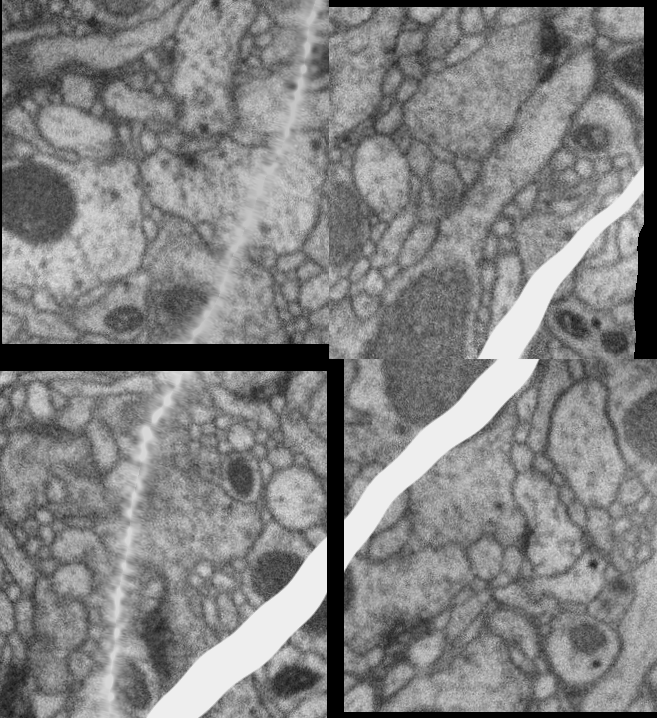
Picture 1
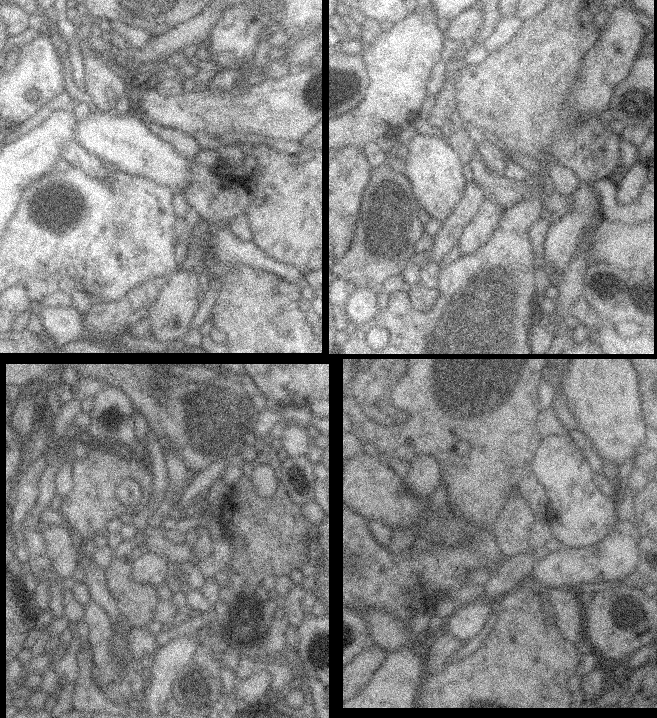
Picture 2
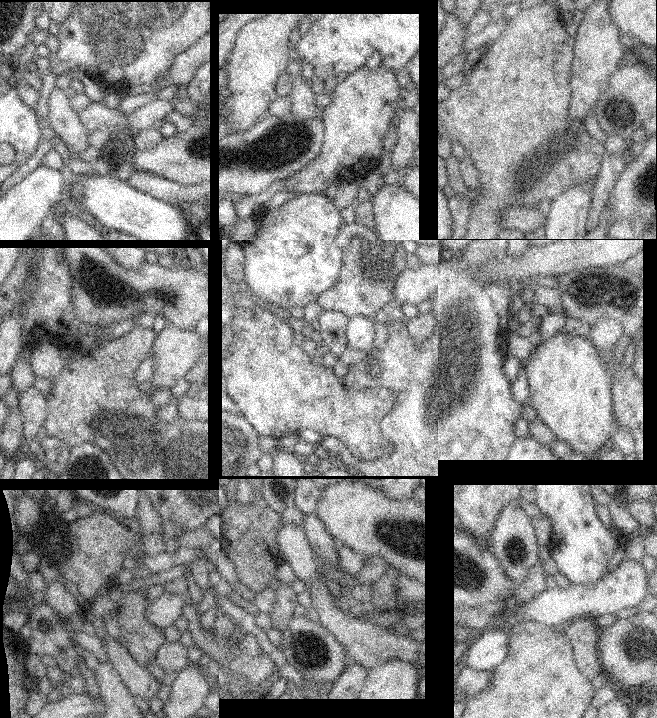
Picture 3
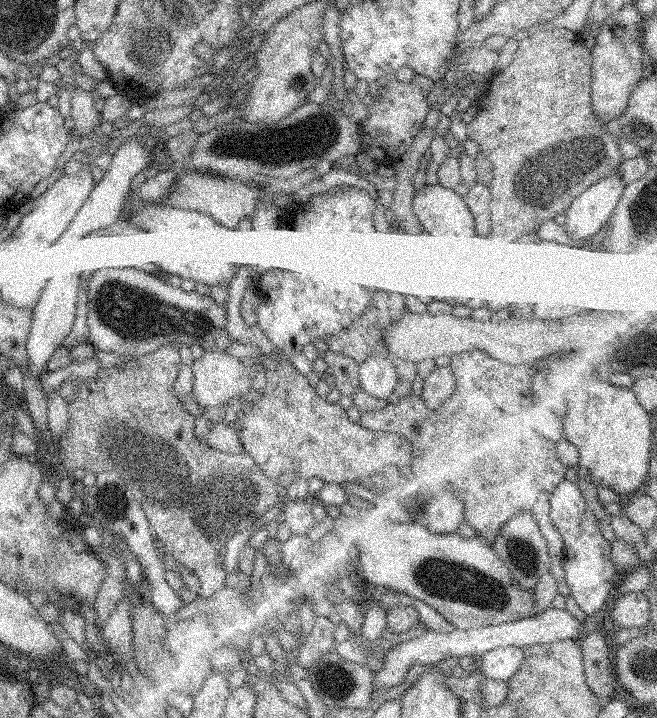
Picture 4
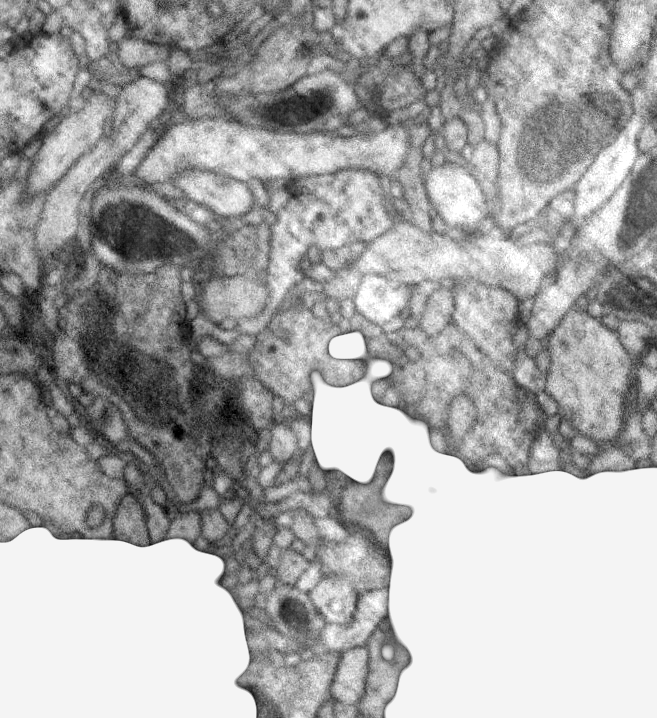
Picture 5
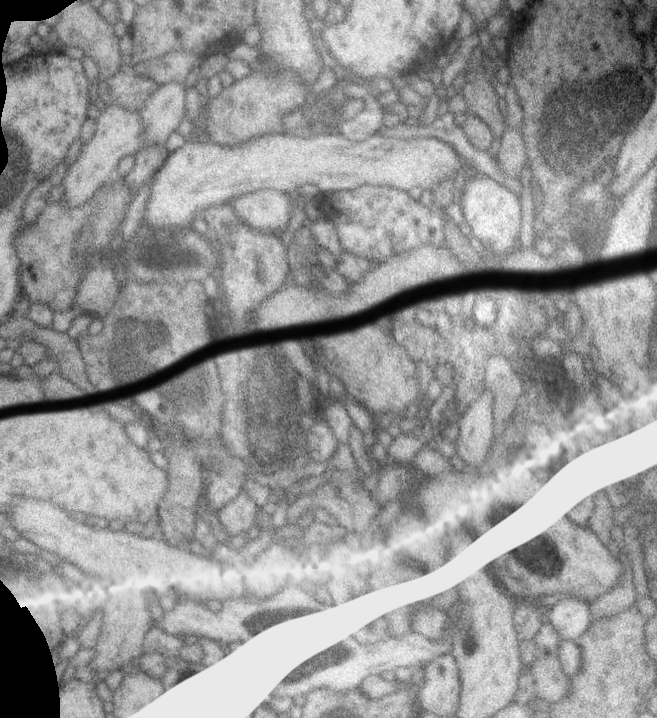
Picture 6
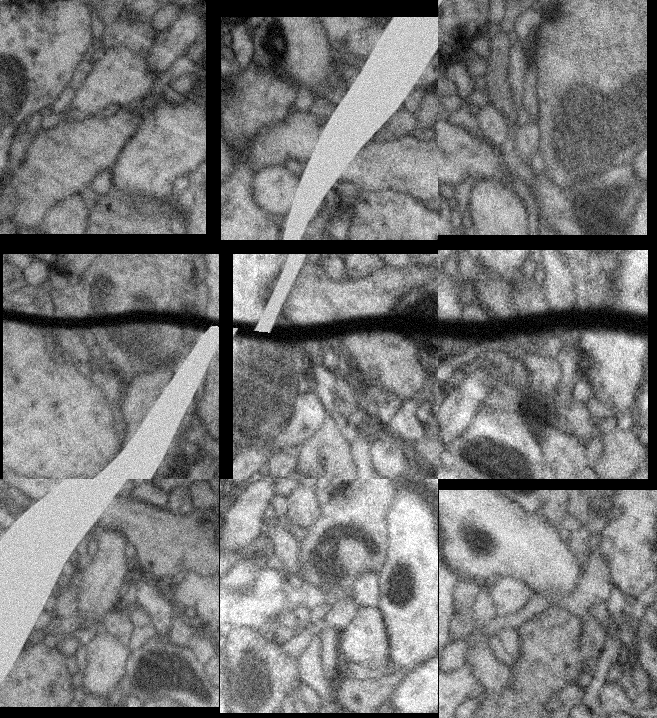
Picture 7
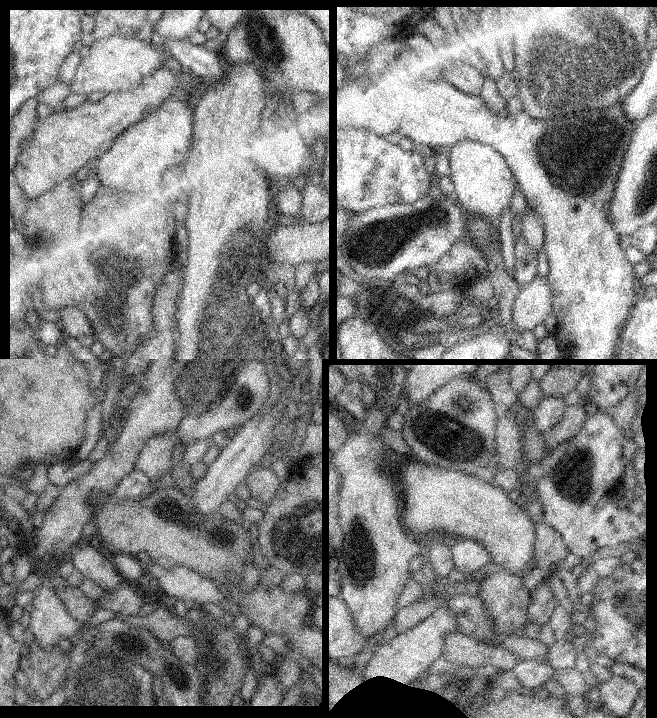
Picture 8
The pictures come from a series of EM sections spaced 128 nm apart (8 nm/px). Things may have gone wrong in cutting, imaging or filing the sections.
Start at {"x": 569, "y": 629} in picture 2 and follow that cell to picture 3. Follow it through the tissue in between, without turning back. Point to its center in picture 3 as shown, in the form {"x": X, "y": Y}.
{"x": 581, "y": 633}

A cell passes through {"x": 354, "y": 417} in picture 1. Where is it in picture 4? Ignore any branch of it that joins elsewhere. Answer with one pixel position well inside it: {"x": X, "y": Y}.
{"x": 293, "y": 435}

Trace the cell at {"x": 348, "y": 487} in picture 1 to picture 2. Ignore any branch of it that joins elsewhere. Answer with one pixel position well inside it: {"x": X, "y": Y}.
{"x": 423, "y": 478}

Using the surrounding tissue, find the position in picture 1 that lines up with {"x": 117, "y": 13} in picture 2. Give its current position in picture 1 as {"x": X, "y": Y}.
{"x": 98, "y": 6}

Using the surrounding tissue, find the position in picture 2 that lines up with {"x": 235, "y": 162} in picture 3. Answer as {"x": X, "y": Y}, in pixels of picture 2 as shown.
{"x": 272, "y": 106}

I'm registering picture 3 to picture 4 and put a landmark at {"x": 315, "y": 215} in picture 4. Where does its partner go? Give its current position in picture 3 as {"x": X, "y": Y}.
{"x": 279, "y": 226}

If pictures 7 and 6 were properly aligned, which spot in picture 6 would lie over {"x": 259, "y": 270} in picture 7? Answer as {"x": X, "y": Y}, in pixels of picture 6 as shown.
{"x": 258, "y": 291}

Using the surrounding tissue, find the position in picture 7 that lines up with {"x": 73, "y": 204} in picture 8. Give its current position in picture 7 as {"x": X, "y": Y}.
{"x": 78, "y": 216}

